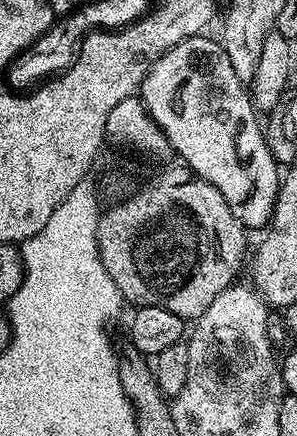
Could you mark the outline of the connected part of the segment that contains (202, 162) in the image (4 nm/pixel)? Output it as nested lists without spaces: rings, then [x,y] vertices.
[[[192,36],[167,50],[141,84],[139,99],[167,138],[170,149],[185,159],[184,167],[223,194],[231,214],[246,230],[264,229],[272,221],[279,165],[265,141],[246,81],[235,74],[231,58],[214,37]]]

